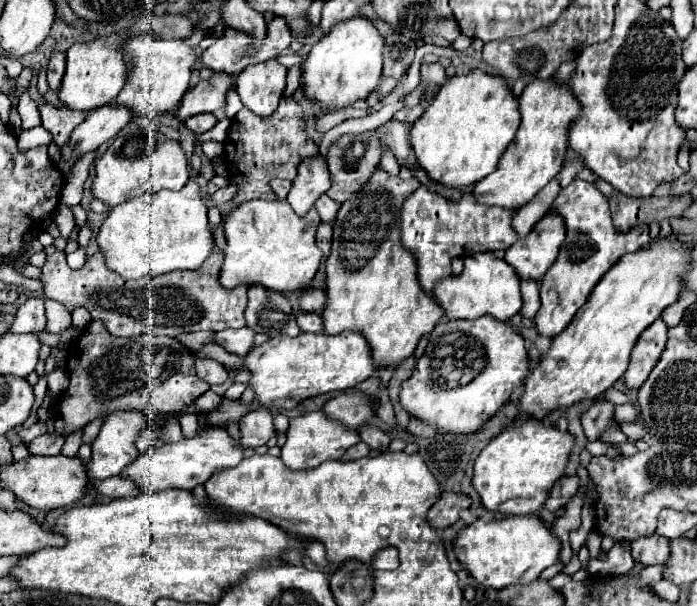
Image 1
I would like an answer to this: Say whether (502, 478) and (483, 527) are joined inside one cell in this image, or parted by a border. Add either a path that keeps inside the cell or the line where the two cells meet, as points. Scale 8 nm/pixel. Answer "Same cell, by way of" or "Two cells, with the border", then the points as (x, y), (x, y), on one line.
Two cells, with the border (487, 511), (501, 512), (502, 514), (508, 516), (534, 515)

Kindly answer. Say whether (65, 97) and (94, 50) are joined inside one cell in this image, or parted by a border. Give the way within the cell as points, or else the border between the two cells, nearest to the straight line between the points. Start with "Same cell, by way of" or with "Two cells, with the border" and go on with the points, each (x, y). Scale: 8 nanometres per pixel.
Same cell, by way of (76, 91), (91, 78)

